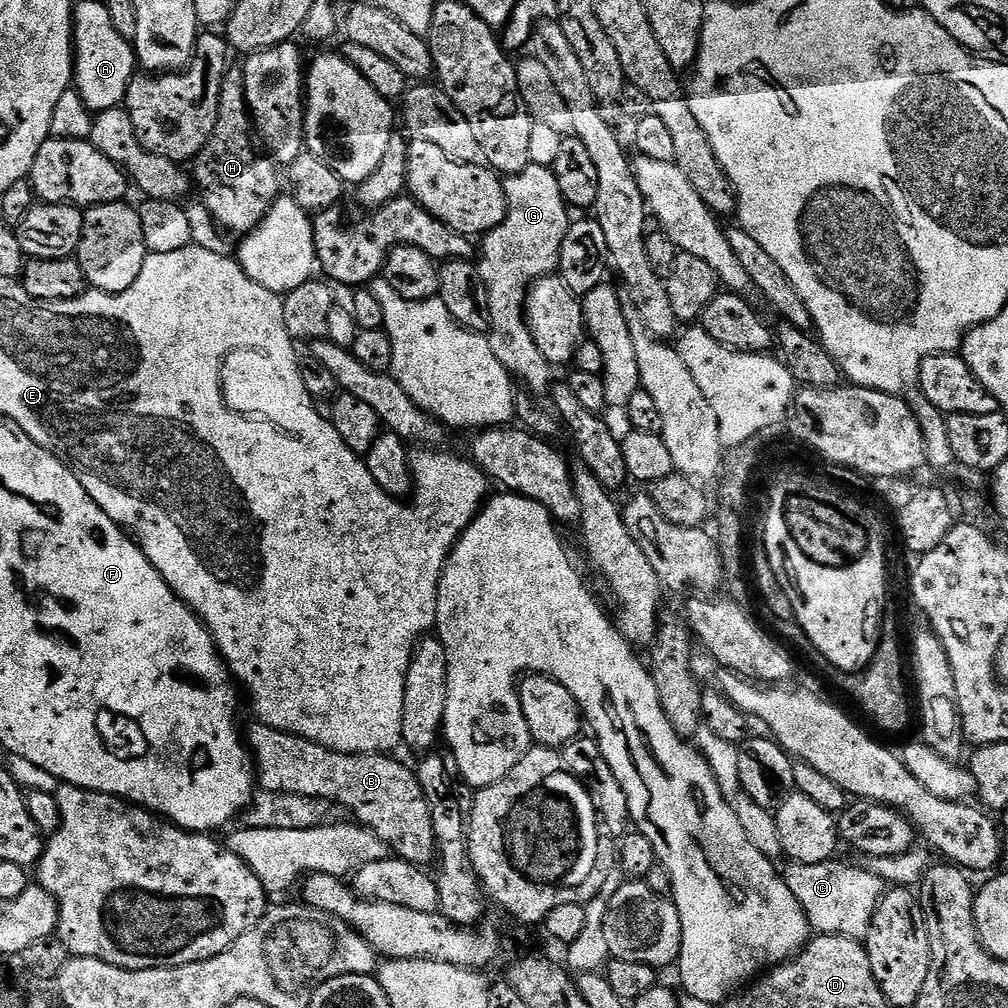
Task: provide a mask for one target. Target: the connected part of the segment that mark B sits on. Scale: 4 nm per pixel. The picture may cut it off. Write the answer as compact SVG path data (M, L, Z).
M252 722L252 725L246 728L246 744L254 757L255 779L263 791L302 794L306 798L314 798L329 805L341 804L346 811L352 812L351 819L355 823L361 828L368 828L387 846L393 857L421 866L428 866L431 860L433 863L437 859L432 807L428 805L419 775L413 769L411 772L402 761L395 760L395 755L335 752L318 742L292 736L288 732L259 722Z

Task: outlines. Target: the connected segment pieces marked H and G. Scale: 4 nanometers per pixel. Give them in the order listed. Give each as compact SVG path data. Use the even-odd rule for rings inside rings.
M240 66L229 67L224 73L218 98L218 122L214 122L214 130L204 149L194 157L195 187L196 184L200 187L200 196L209 214L228 232L251 232L264 221L264 215L272 209L272 203L282 195L281 169L271 155L260 156L259 151L252 113L248 111L244 69Z
M534 163L518 175L507 177L504 193L508 203L506 218L483 237L484 245L481 243L478 248L478 267L490 298L490 326L486 335L490 350L494 350L504 369L534 395L547 397L554 383L554 365L538 350L538 342L534 342L534 334L530 334L528 319L524 317L524 307L529 288L560 267L562 238L570 223L570 208L564 202L555 171Z

